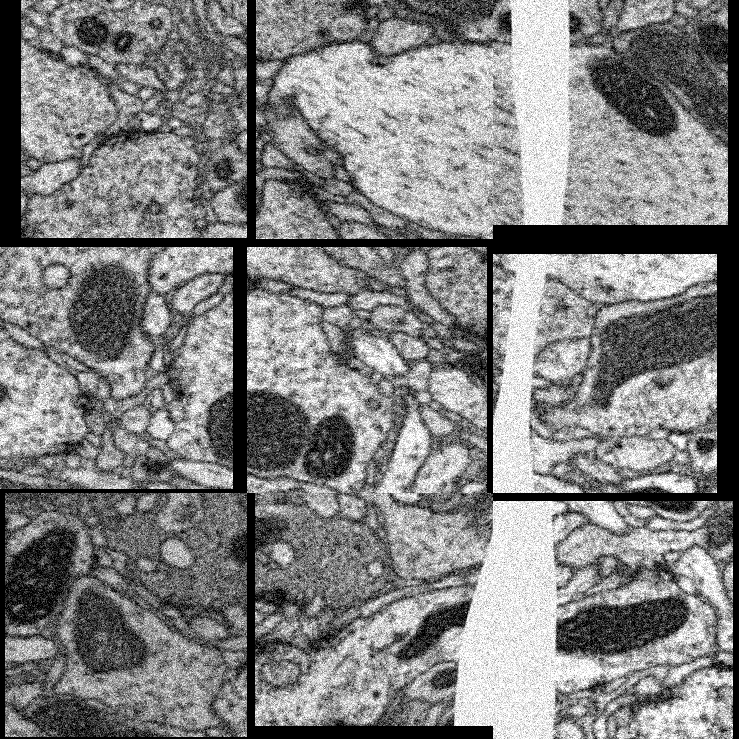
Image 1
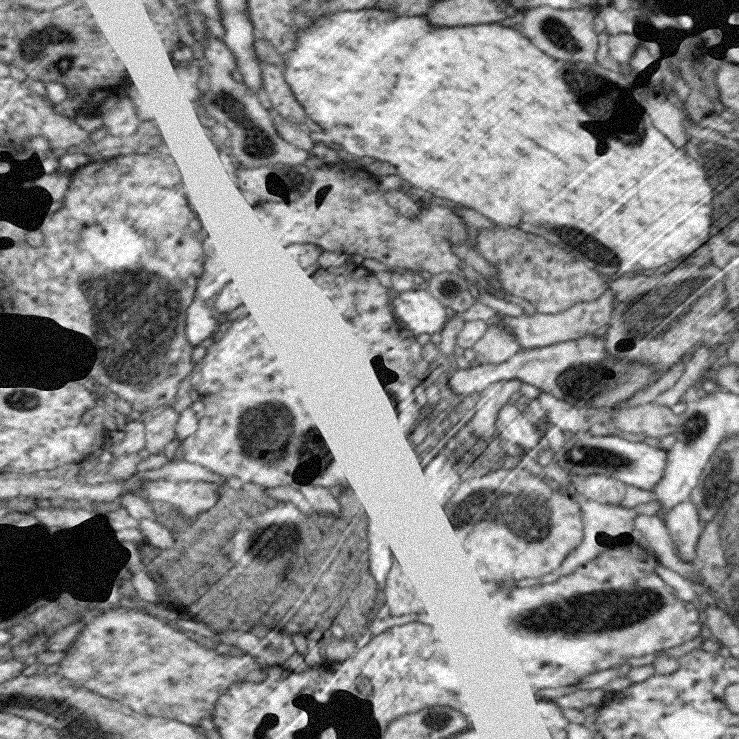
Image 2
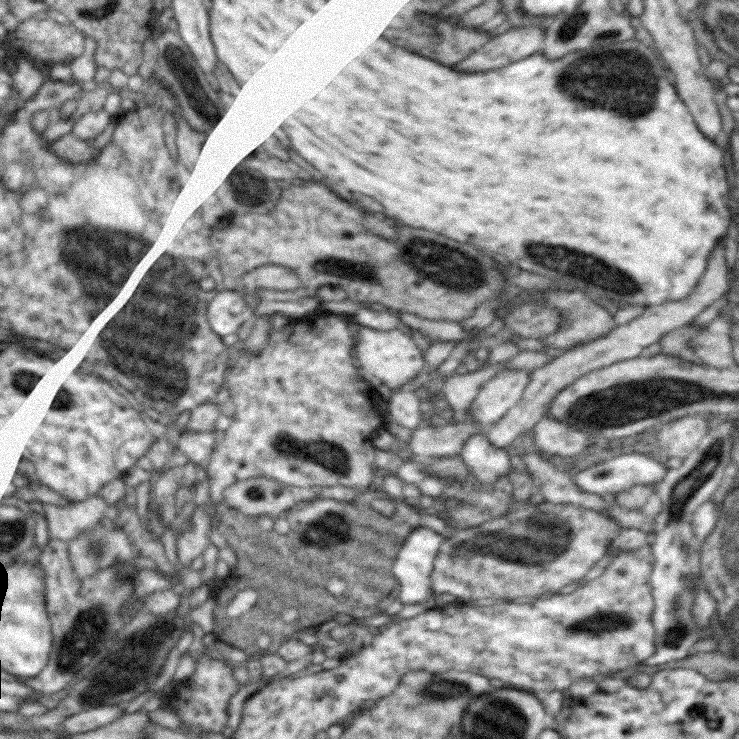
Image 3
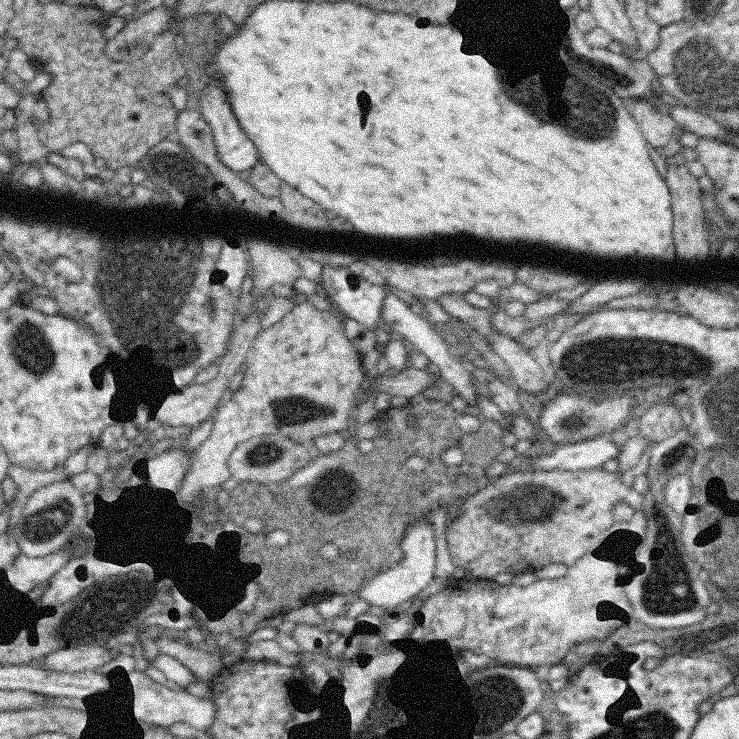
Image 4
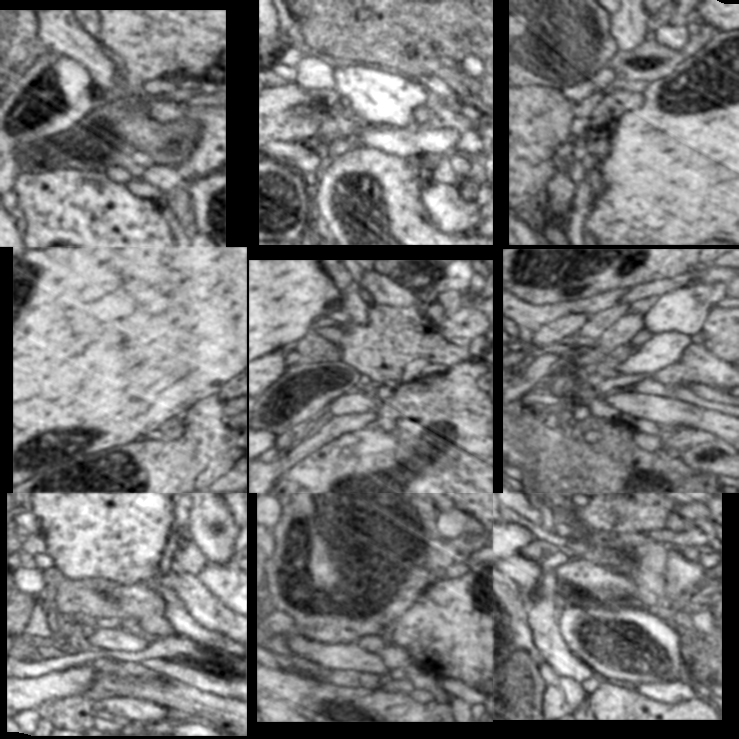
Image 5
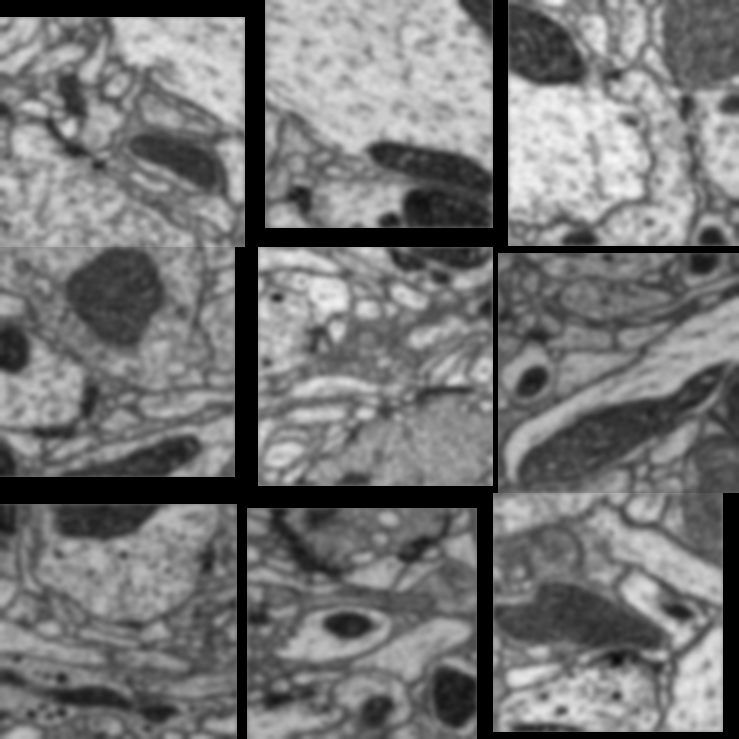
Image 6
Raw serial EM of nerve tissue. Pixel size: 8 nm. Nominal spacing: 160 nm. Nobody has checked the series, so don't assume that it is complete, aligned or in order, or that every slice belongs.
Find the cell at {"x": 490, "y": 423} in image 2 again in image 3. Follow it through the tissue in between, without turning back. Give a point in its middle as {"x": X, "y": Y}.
{"x": 626, "y": 342}

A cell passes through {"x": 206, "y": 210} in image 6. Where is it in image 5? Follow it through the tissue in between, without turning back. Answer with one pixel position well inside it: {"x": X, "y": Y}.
{"x": 597, "y": 254}

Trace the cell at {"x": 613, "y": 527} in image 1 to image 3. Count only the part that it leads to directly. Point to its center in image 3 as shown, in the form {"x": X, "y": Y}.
{"x": 492, "y": 465}

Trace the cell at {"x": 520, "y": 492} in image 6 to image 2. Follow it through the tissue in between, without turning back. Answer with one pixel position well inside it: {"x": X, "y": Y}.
{"x": 633, "y": 463}

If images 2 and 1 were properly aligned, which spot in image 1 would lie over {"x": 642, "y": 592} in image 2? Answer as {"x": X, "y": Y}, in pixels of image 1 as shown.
{"x": 657, "y": 604}

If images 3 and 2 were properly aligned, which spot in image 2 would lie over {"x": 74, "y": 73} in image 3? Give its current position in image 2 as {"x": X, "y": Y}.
{"x": 36, "y": 133}

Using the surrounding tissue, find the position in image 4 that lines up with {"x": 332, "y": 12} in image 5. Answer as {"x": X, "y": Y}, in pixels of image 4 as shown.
{"x": 426, "y": 512}

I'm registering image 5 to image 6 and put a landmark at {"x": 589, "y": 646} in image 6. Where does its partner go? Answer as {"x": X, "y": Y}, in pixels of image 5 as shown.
{"x": 109, "y": 163}

